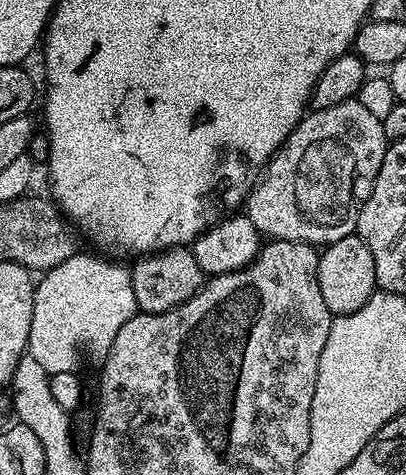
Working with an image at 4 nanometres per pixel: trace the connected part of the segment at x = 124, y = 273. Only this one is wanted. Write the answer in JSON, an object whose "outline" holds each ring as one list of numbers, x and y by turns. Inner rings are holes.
{"outline":[[76,252,65,261,46,271,36,282,33,297,33,316,29,327,27,354,39,362,48,375,75,371,81,357,81,349,91,355,106,356,113,345,113,338,122,325,138,314,136,297,133,294,130,270,119,263,97,255]]}

